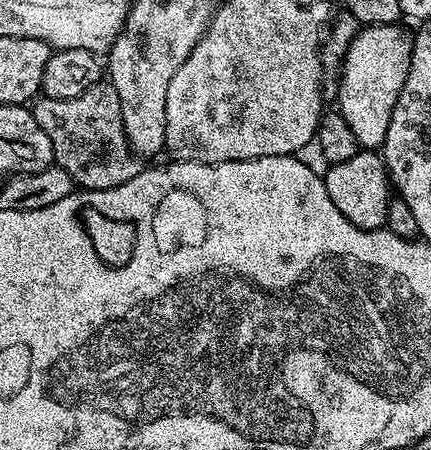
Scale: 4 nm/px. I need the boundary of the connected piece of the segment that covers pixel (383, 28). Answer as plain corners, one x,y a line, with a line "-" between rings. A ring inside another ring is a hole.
398,23
358,28
345,53
336,108
343,119
347,119
347,127
351,127
361,149
377,151
384,146
393,108
395,103
399,103
399,91
403,91
403,83
407,83
407,71
411,71
413,33
403,26

